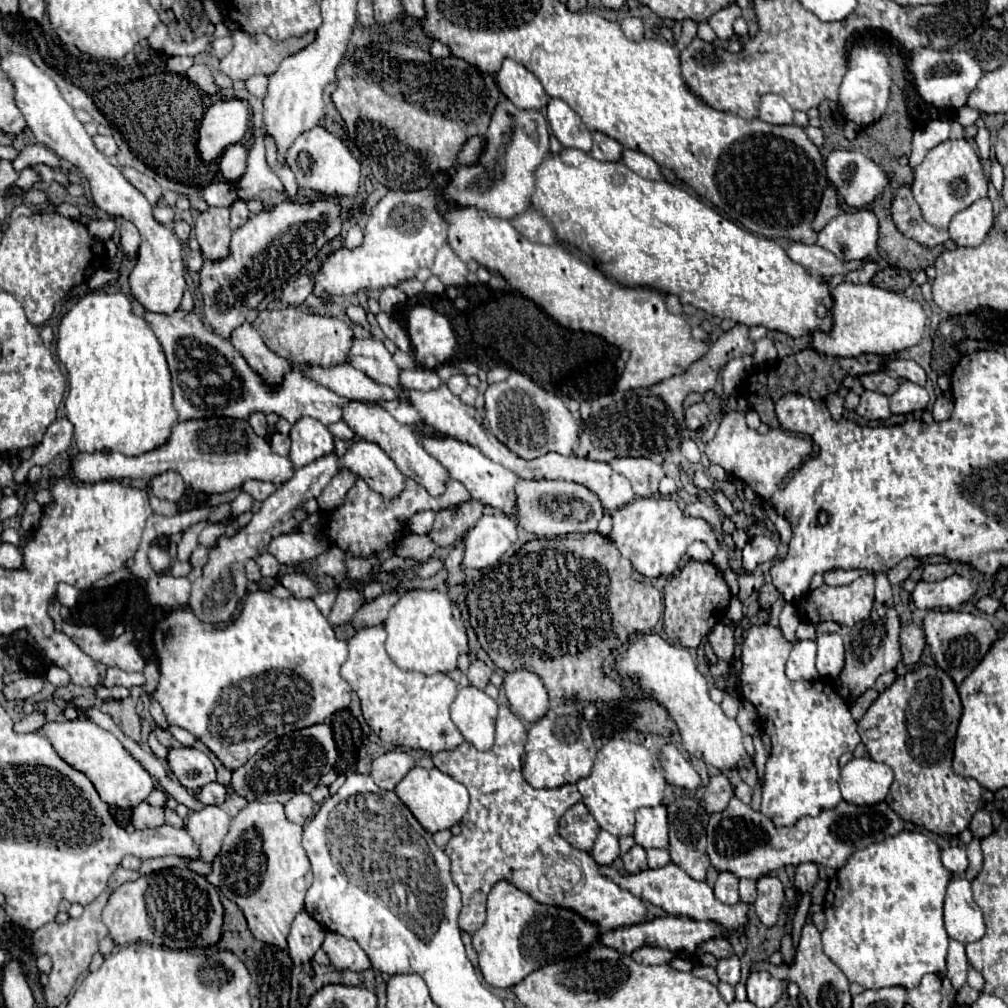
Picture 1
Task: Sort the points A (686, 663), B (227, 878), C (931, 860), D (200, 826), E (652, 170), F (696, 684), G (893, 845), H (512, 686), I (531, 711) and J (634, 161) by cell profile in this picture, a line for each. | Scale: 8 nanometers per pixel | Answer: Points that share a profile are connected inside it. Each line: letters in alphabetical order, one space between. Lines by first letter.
A F
B
C G
D
E J
H I

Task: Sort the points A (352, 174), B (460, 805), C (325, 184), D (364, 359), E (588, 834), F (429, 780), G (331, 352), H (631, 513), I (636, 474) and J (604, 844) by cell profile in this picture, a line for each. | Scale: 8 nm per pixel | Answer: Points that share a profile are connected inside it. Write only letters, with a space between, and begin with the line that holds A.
A C
B F
D
E
G
H
I
J

